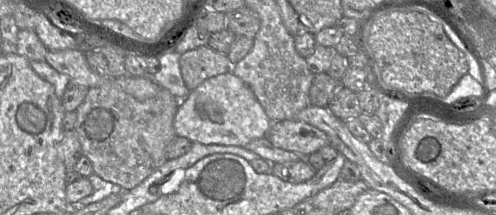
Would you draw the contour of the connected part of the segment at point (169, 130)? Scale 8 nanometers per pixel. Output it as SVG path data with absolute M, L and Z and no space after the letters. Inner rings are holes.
M106 82L100 87L89 88L85 99L75 110L77 119L74 130L81 145L82 155L92 163L93 173L105 181L121 186L123 190L130 190L145 180L167 160L166 149L176 137L173 122L179 101L166 88L161 88L155 97L144 101L126 93L118 83Z

